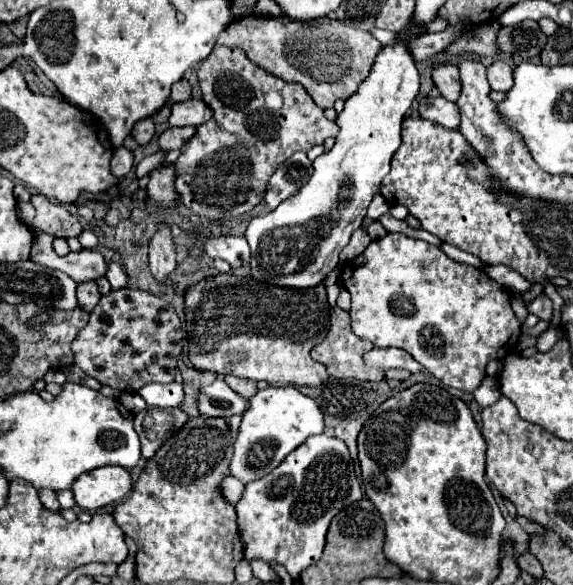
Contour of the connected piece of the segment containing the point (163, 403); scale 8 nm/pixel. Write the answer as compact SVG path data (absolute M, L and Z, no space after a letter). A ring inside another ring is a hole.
M150 383L150 385L144 385L138 395L146 401L148 407L158 407L158 409L172 409L172 407L178 407L182 397L184 397L184 391L182 391L182 385L180 383L170 383L170 385L160 385L160 383Z

